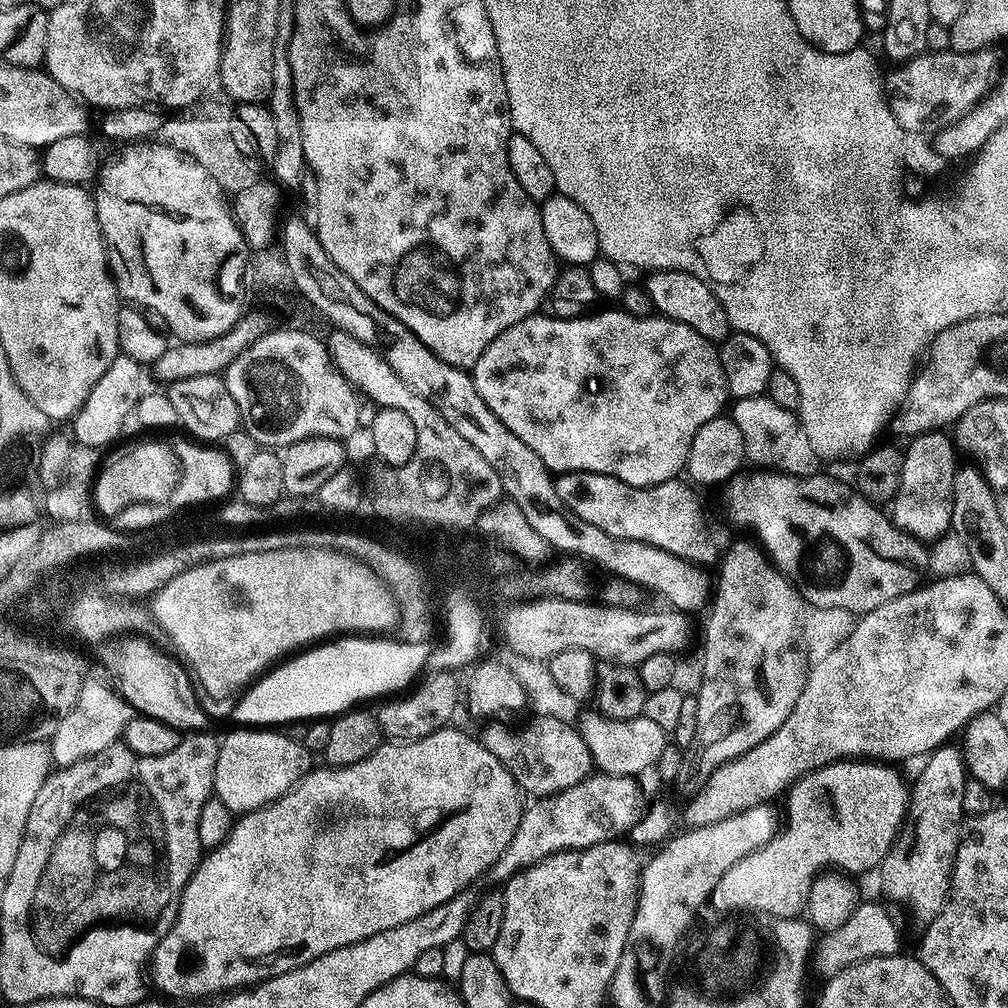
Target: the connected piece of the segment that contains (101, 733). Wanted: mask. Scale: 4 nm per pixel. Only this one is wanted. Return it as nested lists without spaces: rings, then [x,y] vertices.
[[[88,679],[81,683],[75,708],[66,714],[66,718],[62,718],[58,730],[50,738],[53,765],[65,768],[80,762],[82,758],[98,754],[98,750],[106,750],[106,746],[117,743],[123,737],[126,726],[133,718],[134,709],[111,683],[108,684]]]

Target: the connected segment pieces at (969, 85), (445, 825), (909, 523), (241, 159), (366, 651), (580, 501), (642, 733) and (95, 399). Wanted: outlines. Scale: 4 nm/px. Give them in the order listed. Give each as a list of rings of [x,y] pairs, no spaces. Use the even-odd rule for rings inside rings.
[[[991,47],[977,52],[922,52],[897,63],[892,73],[883,77],[884,97],[888,100],[898,126],[906,134],[935,134],[966,113],[988,92],[997,75],[996,56]]]
[[[445,726],[439,728],[438,731],[426,738],[418,738],[417,740],[410,740],[404,743],[381,743],[380,748],[374,750],[374,754],[362,758],[362,762],[354,762],[354,766],[346,766],[345,768],[333,768],[331,766],[313,767],[301,776],[300,781],[285,796],[278,797],[273,804],[267,804],[266,807],[259,808],[253,812],[243,813],[233,823],[226,842],[222,842],[217,848],[211,849],[201,859],[199,866],[194,870],[194,874],[190,878],[190,882],[180,895],[180,909],[176,915],[176,921],[170,926],[170,930],[162,938],[162,942],[158,942],[156,951],[150,957],[150,976],[151,979],[152,976],[156,979],[157,986],[166,995],[173,996],[176,1000],[192,1000],[195,996],[212,996],[215,992],[220,992],[218,994],[228,994],[233,990],[243,989],[245,986],[255,986],[262,980],[269,980],[271,976],[286,974],[286,970],[294,970],[306,962],[314,962],[314,958],[322,958],[322,954],[326,954],[330,950],[338,950],[342,946],[350,946],[354,942],[362,942],[374,934],[382,934],[382,930],[390,930],[394,926],[402,926],[402,922],[410,922],[410,918],[418,918],[422,914],[426,914],[426,910],[434,910],[434,906],[442,906],[447,900],[452,900],[455,896],[461,895],[465,891],[463,888],[467,884],[472,884],[479,876],[483,877],[487,874],[494,866],[494,862],[498,862],[498,858],[506,850],[506,846],[510,846],[510,838],[514,838],[514,830],[518,830],[518,822],[522,818],[526,807],[526,796],[525,793],[520,791],[520,787],[516,785],[516,779],[512,777],[510,770],[506,770],[506,766],[502,766],[502,762],[498,762],[498,758],[494,758],[494,754],[490,754],[490,750],[486,750],[483,742],[477,739],[477,737],[475,740],[474,737],[467,736],[460,728],[452,727]]]
[[[937,430],[923,432],[907,441],[908,448],[903,449],[902,478],[898,486],[898,494],[890,501],[892,523],[897,524],[903,532],[910,534],[921,542],[935,542],[952,527],[952,491],[954,490],[955,474],[958,469],[958,449],[953,437],[947,431]]]
[[[216,90],[213,96],[211,94],[201,96],[195,104],[189,104],[187,108],[177,111],[173,116],[176,116],[173,120],[172,117],[165,119],[162,130],[158,134],[159,143],[169,144],[171,148],[178,148],[180,151],[185,152],[187,156],[193,156],[198,163],[206,166],[206,170],[210,170],[210,174],[218,182],[218,186],[224,188],[225,193],[235,194],[246,190],[246,186],[257,184],[258,176],[256,176],[255,172],[257,169],[244,157],[242,150],[238,150],[238,146],[232,137],[234,104],[223,90]]]
[[[344,636],[291,657],[286,664],[281,663],[259,677],[235,701],[233,718],[240,726],[284,726],[280,724],[337,716],[353,709],[358,702],[407,689],[421,675],[424,664],[429,663],[431,645],[384,639],[388,638]]]
[[[566,472],[555,477],[558,498],[566,502],[578,518],[590,522],[590,526],[598,526],[598,530],[606,530],[614,538],[627,540],[644,540],[650,546],[658,546],[662,550],[670,550],[678,558],[686,558],[701,566],[715,565],[718,560],[716,548],[708,541],[708,524],[704,521],[704,512],[700,509],[700,500],[695,496],[693,485],[683,479],[667,480],[658,486],[635,488],[613,476],[597,472]]]
[[[591,710],[578,721],[582,734],[582,742],[586,742],[586,750],[590,750],[592,763],[605,776],[643,777],[643,772],[655,769],[658,758],[662,758],[662,750],[669,744],[669,737],[650,718],[639,716],[629,720],[606,718],[599,710]]]
[[[123,354],[110,362],[110,370],[94,382],[94,390],[86,398],[83,406],[77,410],[70,424],[70,432],[77,445],[85,444],[88,448],[100,448],[108,444],[124,428],[124,419],[131,417],[136,411],[138,402],[150,390],[150,372],[145,365],[134,362],[134,358]]]

